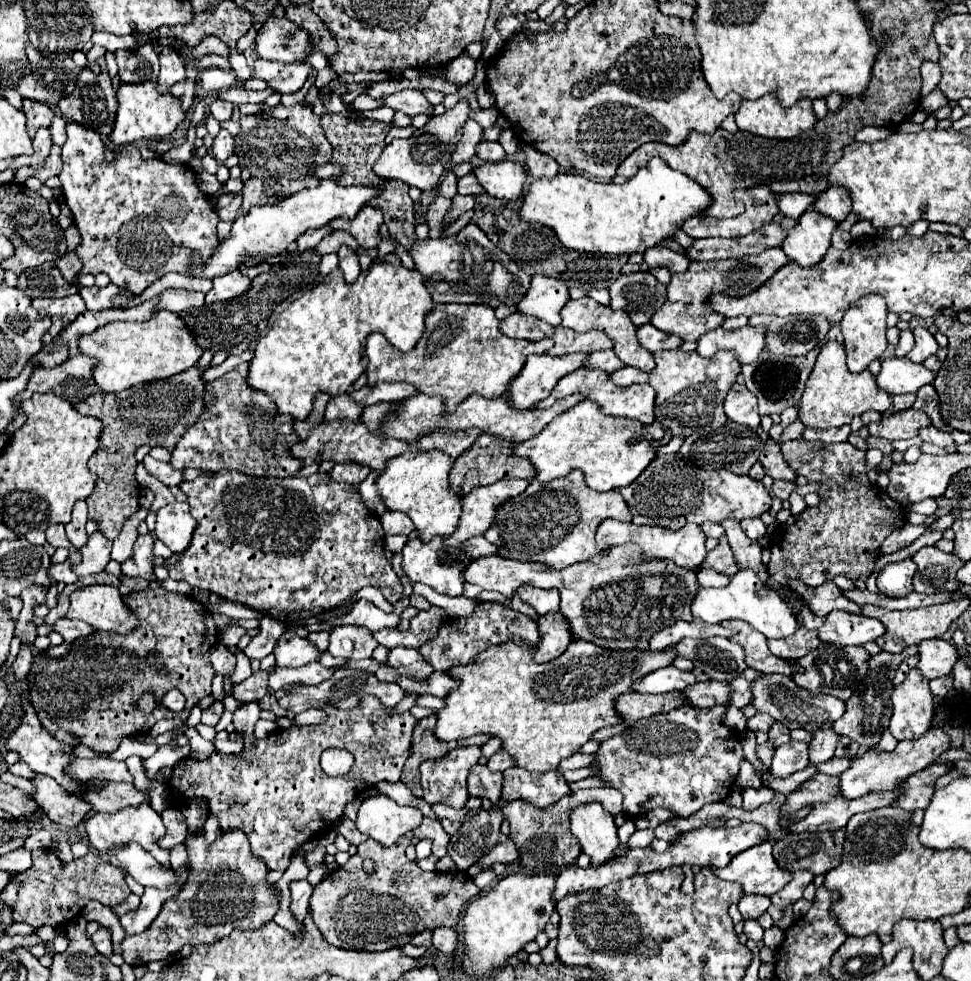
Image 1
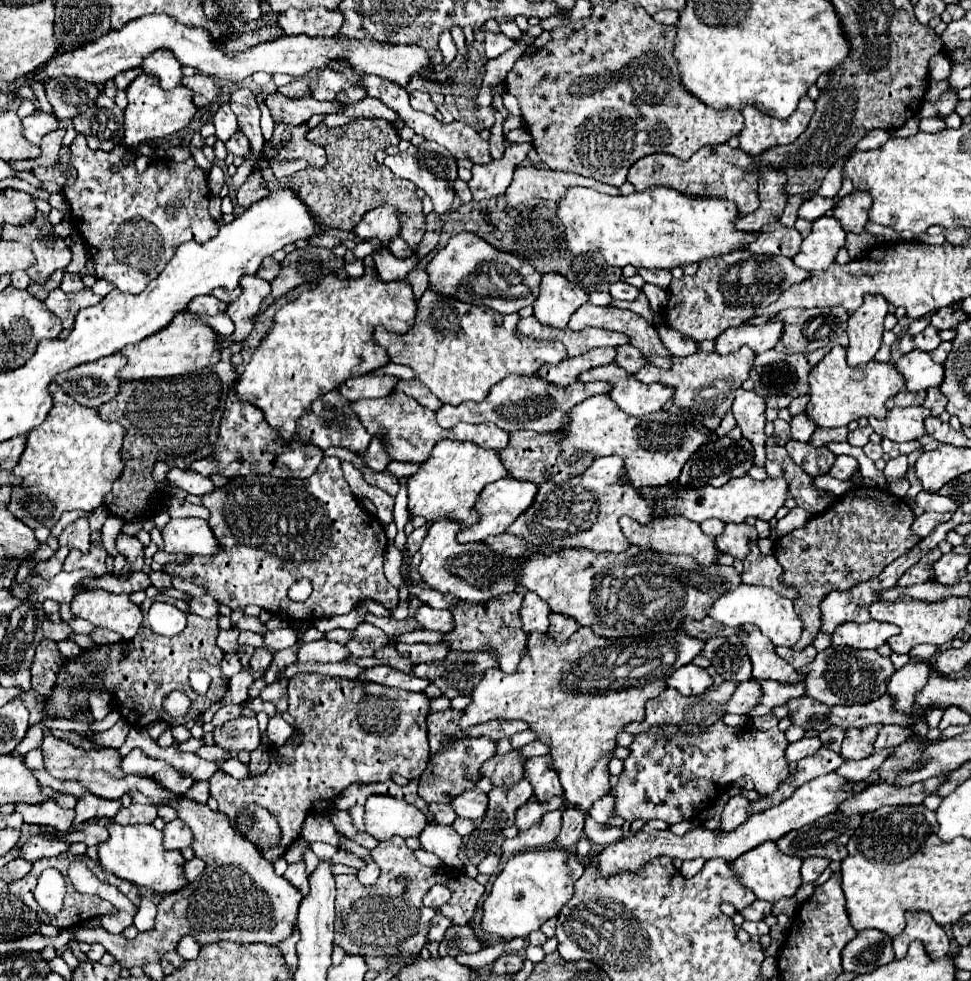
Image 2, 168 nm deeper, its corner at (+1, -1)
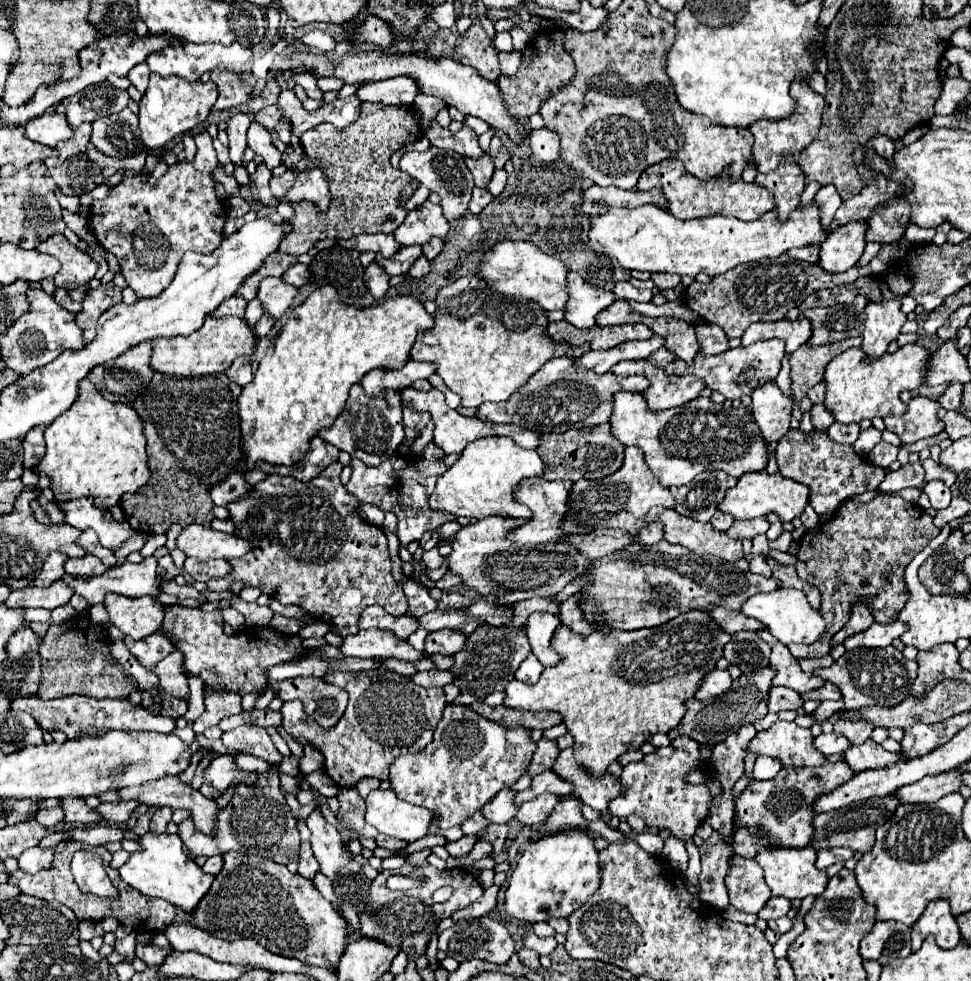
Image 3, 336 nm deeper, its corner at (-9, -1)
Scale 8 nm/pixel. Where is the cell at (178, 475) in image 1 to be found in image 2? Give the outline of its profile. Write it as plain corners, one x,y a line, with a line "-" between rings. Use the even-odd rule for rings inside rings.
172,467
166,473
166,481
180,487
180,489
184,489
186,493
194,493
194,495
206,495
206,493
214,491
214,485
208,477
198,475
194,471
182,471
178,467

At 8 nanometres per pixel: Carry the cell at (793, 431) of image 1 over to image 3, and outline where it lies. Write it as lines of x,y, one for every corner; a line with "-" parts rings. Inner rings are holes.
818,403
818,405
814,405
812,407
812,423
814,423
814,429
828,429
836,419
834,419
834,415
826,409
826,405
824,403

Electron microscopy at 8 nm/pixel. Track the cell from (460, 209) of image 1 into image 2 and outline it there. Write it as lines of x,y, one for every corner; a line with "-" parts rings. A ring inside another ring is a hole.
428,231
428,233
424,235
420,247
418,247
418,255
420,255
420,257
426,257
426,255
438,245
438,241
440,241
440,231

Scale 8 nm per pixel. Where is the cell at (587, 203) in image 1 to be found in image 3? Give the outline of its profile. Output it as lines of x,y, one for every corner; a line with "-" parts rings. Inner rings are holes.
816,201
798,207
788,221
780,221
776,211
768,211
762,215
762,219
756,219
752,223
740,221
736,217
704,217
704,219
690,219
690,221
680,221
672,213
662,211
656,205
644,205
636,209
610,209
610,213
600,215
600,217
590,217
590,245
596,253
608,255
618,259
622,267
628,271
638,269
638,271
648,271
648,273
676,273
676,275
692,275
696,277
698,273
706,273
710,277
726,273
742,263
750,261
760,261
764,257
778,257
786,253
792,247
804,247
804,245
820,245
828,235
832,227
824,227
820,223
820,209

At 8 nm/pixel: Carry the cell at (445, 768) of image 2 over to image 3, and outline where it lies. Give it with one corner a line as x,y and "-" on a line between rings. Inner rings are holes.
450,703
444,709
444,715
436,727
432,743
420,753
400,755
392,763
388,781
396,797
430,809
432,815
438,819
438,827
448,829
454,825
462,825
468,817
472,817
488,801
492,801
492,797
496,797
500,789
516,783
526,773
534,751
536,741
532,741
532,735
526,727
500,727
500,723
492,723
490,719
476,715
476,711
472,711
472,707
468,705

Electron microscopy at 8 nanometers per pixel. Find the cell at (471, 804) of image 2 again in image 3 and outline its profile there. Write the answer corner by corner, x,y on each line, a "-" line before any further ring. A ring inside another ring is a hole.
510,787
500,791
484,809
482,815
490,821
490,823
508,823
514,815
516,815
516,803
514,803
516,791
512,791

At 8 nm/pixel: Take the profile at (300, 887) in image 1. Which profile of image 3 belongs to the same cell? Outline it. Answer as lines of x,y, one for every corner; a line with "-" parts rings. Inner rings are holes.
308,841
300,843
300,859
298,859
298,873
306,879
314,879
314,873
318,871
318,863
316,857
312,855
312,847

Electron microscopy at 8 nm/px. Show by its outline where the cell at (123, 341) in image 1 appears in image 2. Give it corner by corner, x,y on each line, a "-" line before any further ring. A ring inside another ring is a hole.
178,315
166,331
158,331
158,335
150,335
150,339
142,339
138,345
124,347
120,355
126,355
128,363
122,367
118,373
118,379
126,381
140,381
140,379
150,379
150,377
176,377
176,375
186,375
186,373
196,373
204,367
210,367
218,363
220,359
220,349
216,347
216,333
200,323
194,317
188,315

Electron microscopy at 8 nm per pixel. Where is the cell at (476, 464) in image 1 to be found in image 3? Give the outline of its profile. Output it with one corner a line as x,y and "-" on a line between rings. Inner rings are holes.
608,423
594,425
594,427
582,427
582,429
568,429
564,433
548,433
540,437
538,455
544,459
548,471
544,473
544,479
602,479
606,475
616,473
622,467
624,461
624,445
610,433

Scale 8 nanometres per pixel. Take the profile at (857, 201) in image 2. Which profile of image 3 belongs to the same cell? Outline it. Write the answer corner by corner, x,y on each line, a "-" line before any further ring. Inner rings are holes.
894,199
884,207
878,207
872,219
868,219
868,241
888,245
904,237
910,223
910,203
906,199

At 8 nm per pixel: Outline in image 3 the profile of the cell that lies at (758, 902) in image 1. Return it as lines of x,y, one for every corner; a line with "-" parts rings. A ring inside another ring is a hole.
770,897
770,899
766,901
766,905
760,909
758,917
770,921
770,919
780,919
780,917
784,917
788,911
790,911
790,901
788,901
788,899
784,899
784,897

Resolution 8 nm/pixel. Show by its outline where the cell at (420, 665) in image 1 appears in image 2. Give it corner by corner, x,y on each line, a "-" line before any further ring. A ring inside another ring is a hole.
398,643
396,649
402,657
410,659
414,665
418,665
418,663
436,663
436,661
442,661
448,655
448,645
446,643
436,643
436,645

